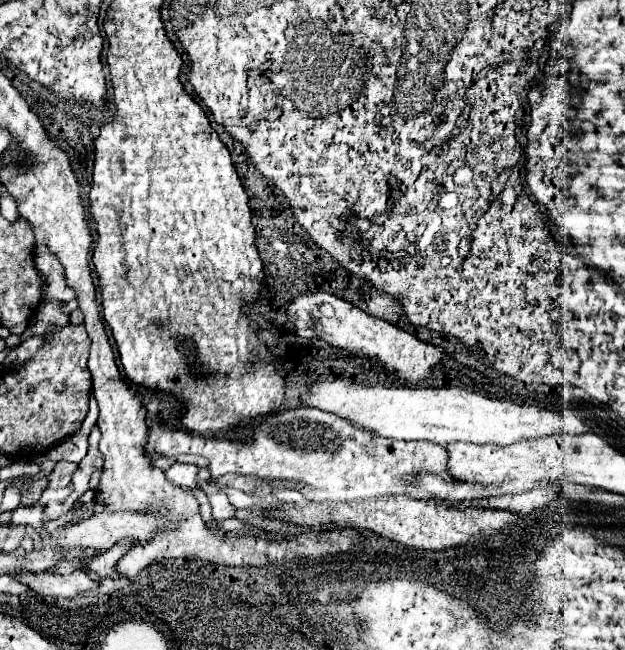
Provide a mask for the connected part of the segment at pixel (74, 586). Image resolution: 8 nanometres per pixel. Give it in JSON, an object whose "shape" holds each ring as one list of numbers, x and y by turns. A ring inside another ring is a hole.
{"shape":[[74,571,72,575,54,575,54,573,20,573,18,579,32,587,40,595,52,595,52,597,66,597,72,599,76,595,88,593,96,587,100,587,100,581,92,581,84,571]]}

